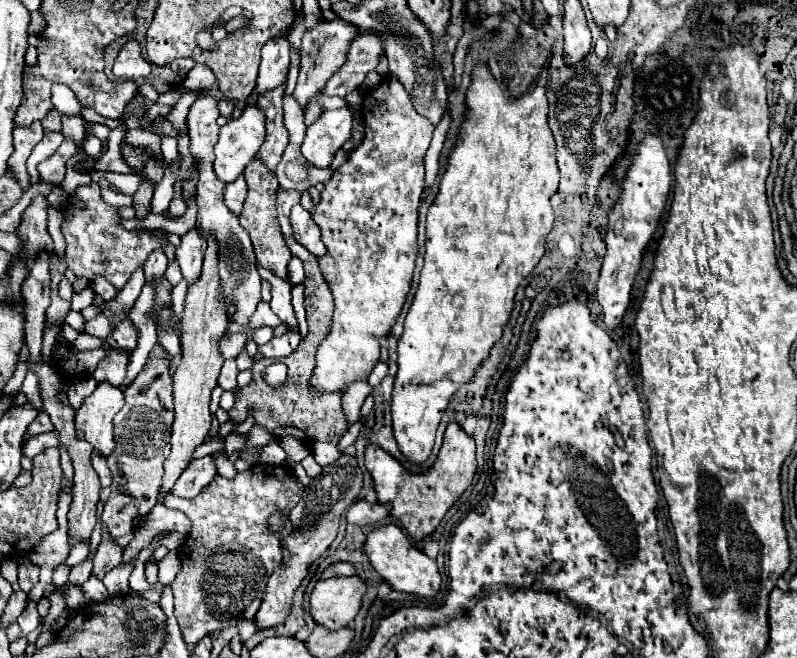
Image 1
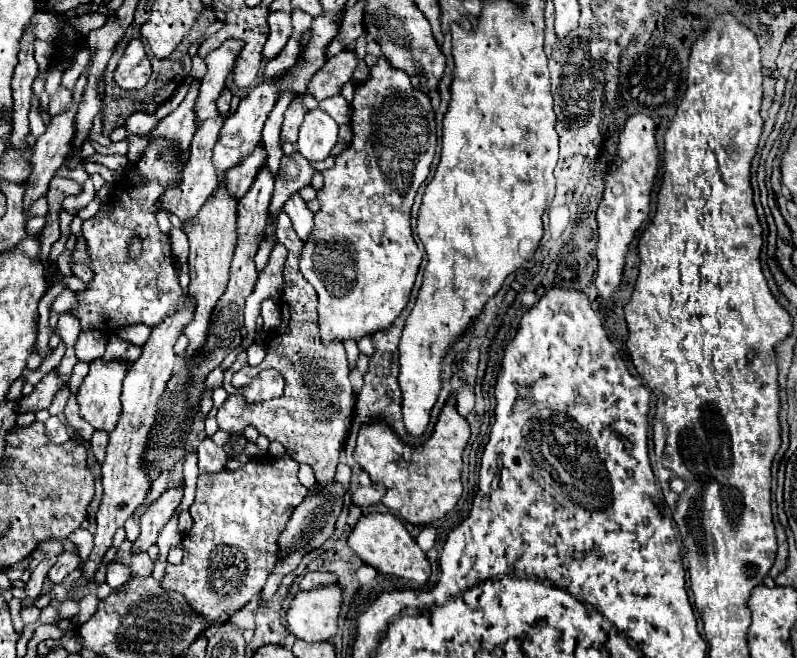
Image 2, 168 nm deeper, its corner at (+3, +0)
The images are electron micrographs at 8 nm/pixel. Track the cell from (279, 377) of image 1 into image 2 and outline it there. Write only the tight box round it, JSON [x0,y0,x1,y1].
[224,350,286,402]

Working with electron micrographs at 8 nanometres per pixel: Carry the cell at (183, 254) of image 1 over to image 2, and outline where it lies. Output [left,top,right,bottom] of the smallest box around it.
[162,116,224,230]

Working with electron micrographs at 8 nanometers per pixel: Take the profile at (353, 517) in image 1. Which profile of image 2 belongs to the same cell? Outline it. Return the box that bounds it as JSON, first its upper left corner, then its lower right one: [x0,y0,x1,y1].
[352,484,384,508]

